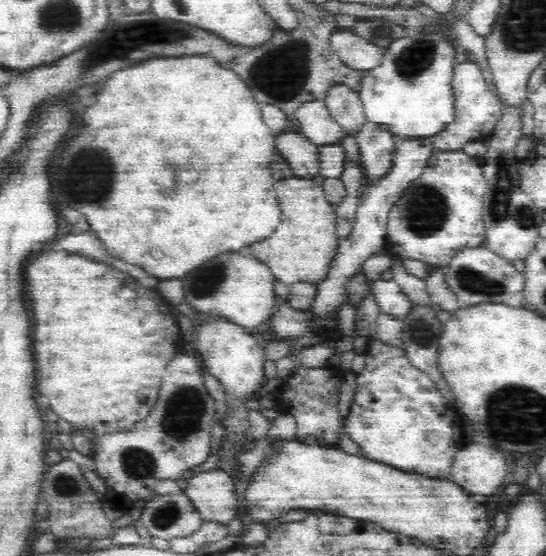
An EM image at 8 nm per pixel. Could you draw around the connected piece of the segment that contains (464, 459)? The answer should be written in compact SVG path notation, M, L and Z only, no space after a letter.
M468 444L464 448L459 448L453 453L450 472L446 479L452 481L456 486L468 492L468 494L480 494L480 496L490 496L496 494L497 488L502 486L506 474L506 458L482 444Z

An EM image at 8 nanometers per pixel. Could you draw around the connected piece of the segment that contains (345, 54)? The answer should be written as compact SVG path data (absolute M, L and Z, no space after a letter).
M334 28L329 34L329 45L334 55L340 57L346 65L362 71L379 67L387 54L387 48L359 36L351 28Z

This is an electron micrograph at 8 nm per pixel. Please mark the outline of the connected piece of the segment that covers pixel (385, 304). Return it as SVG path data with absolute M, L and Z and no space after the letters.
M374 279L370 284L370 298L378 306L380 313L402 318L408 313L411 300L393 280Z

